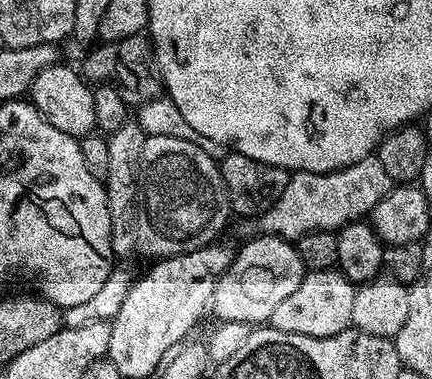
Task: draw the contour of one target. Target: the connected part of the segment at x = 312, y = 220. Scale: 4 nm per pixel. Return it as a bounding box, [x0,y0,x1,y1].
[256,157,392,241]

